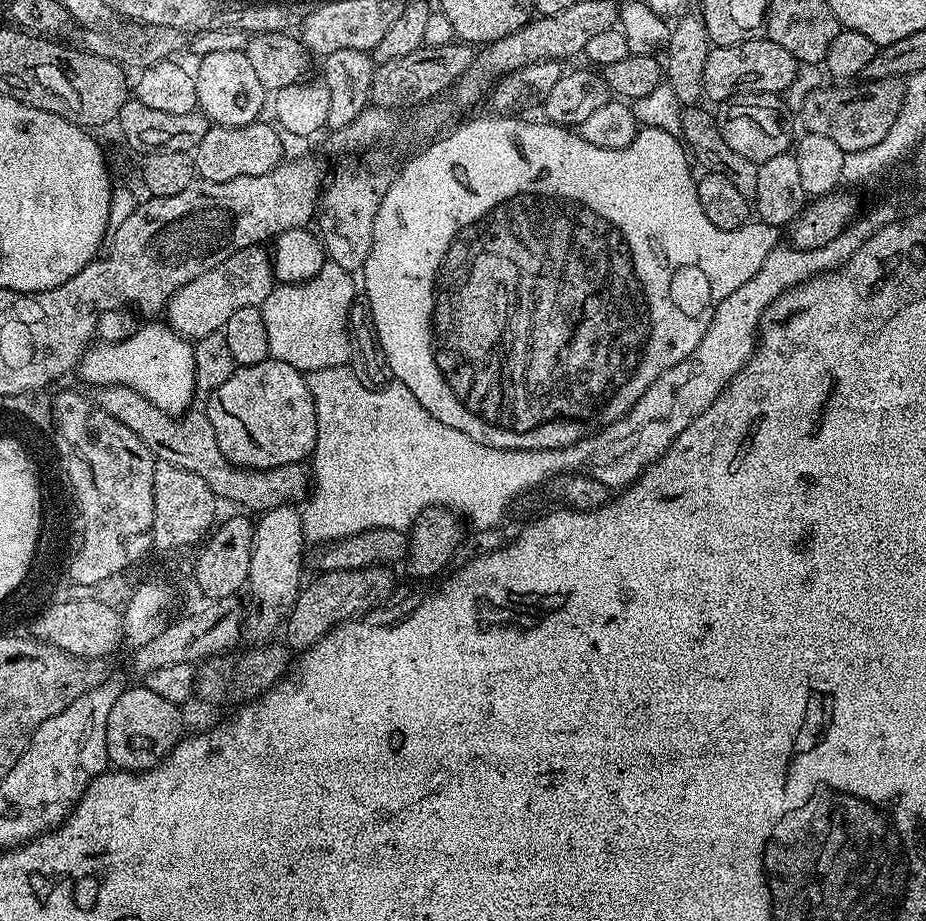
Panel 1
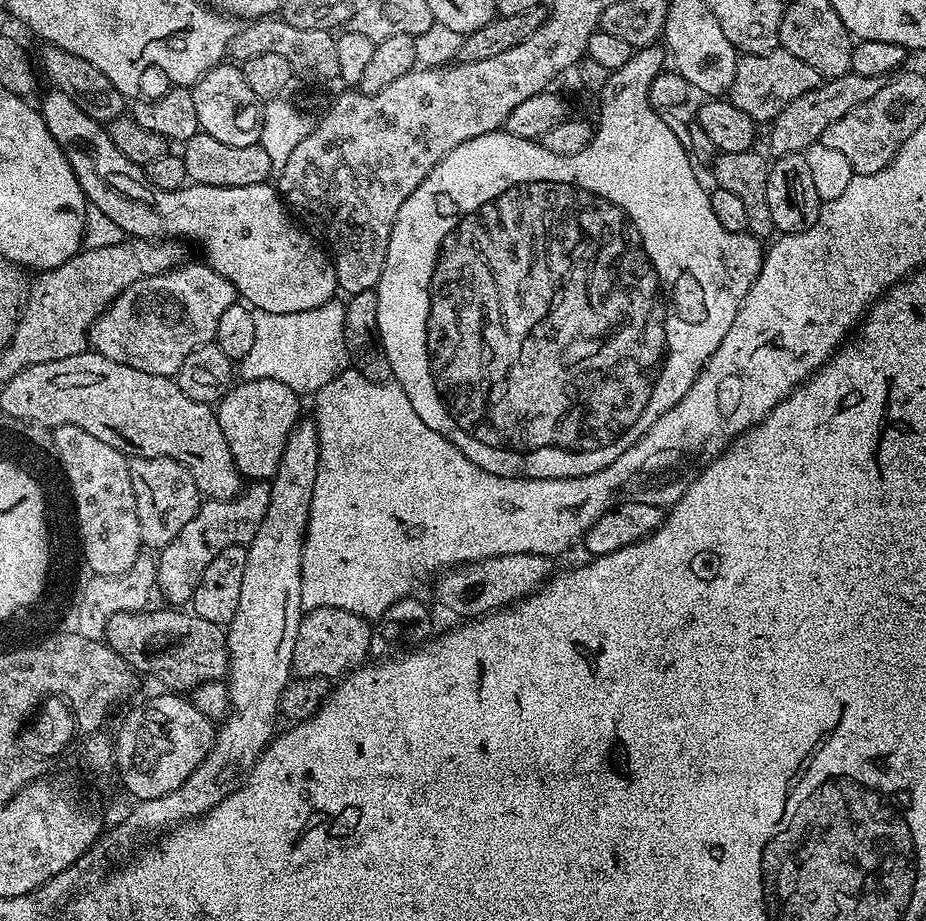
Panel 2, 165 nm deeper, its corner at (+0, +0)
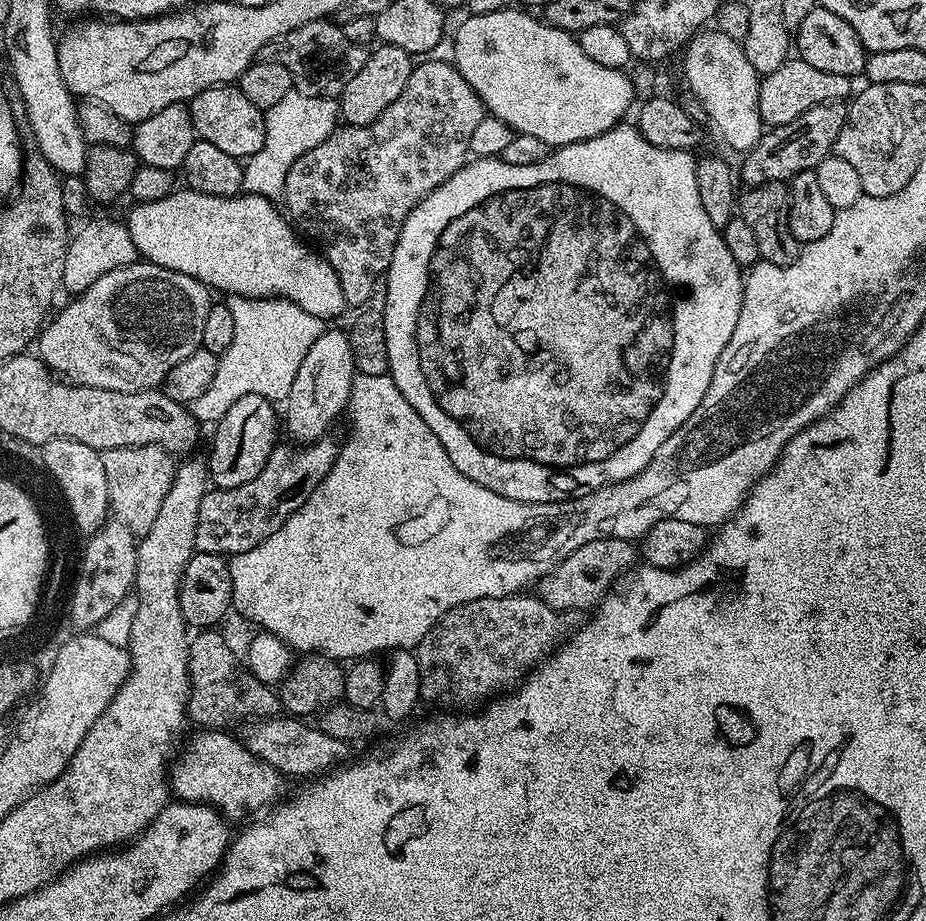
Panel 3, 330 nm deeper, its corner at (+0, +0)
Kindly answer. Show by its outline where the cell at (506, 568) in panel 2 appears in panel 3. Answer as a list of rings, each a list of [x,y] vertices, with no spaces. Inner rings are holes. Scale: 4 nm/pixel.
[[[607,536],[594,542],[586,542],[586,546],[578,546],[574,554],[566,557],[539,581],[540,599],[561,614],[573,614],[572,612],[578,611],[579,608],[595,609],[608,595],[612,585],[637,563],[637,545],[624,539],[620,536]]]

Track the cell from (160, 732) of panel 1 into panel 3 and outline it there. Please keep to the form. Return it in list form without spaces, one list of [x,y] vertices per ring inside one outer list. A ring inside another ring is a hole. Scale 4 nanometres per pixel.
[[[200,730],[197,733],[189,742],[188,749],[175,757],[170,768],[170,788],[175,795],[176,792],[180,795],[177,797],[181,801],[211,804],[221,816],[235,822],[236,819],[247,821],[251,812],[263,813],[281,799],[281,773],[250,754],[250,750],[246,750],[246,746],[231,731]]]

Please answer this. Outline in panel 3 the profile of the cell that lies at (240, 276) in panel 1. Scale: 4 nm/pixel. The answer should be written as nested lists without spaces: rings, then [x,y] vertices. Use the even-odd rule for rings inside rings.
[[[137,262],[110,270],[45,323],[38,337],[38,355],[57,377],[73,384],[119,392],[159,389],[170,370],[202,346],[206,314],[210,314],[214,303],[213,297],[208,295],[208,285],[186,274],[178,274],[178,270],[166,270],[157,264]]]

